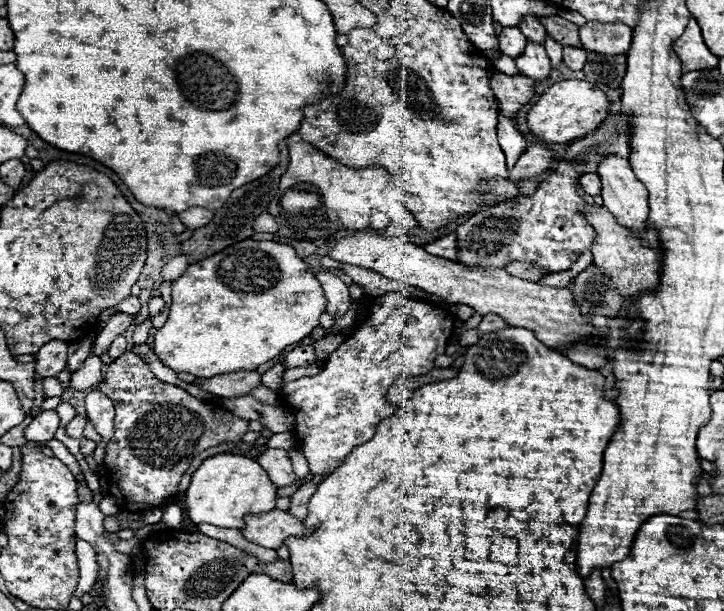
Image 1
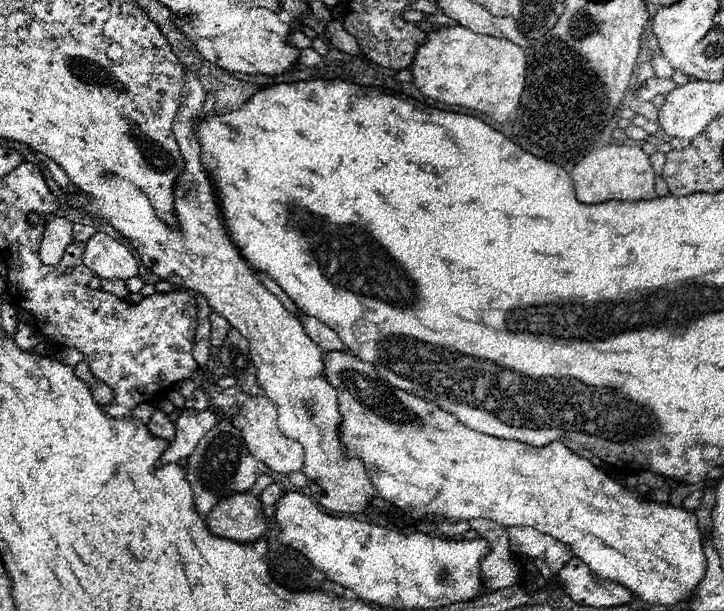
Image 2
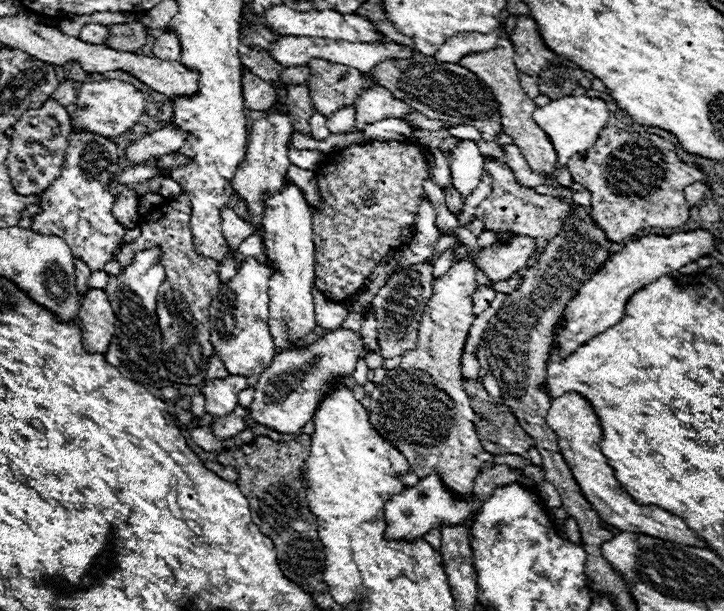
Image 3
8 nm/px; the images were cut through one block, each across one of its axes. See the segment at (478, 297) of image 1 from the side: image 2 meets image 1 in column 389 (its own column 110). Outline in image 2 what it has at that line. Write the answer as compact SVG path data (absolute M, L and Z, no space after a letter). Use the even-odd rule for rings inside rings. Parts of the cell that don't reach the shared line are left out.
M96 232L86 240L82 262L100 278L128 280L138 274L138 262L130 250L104 232Z

